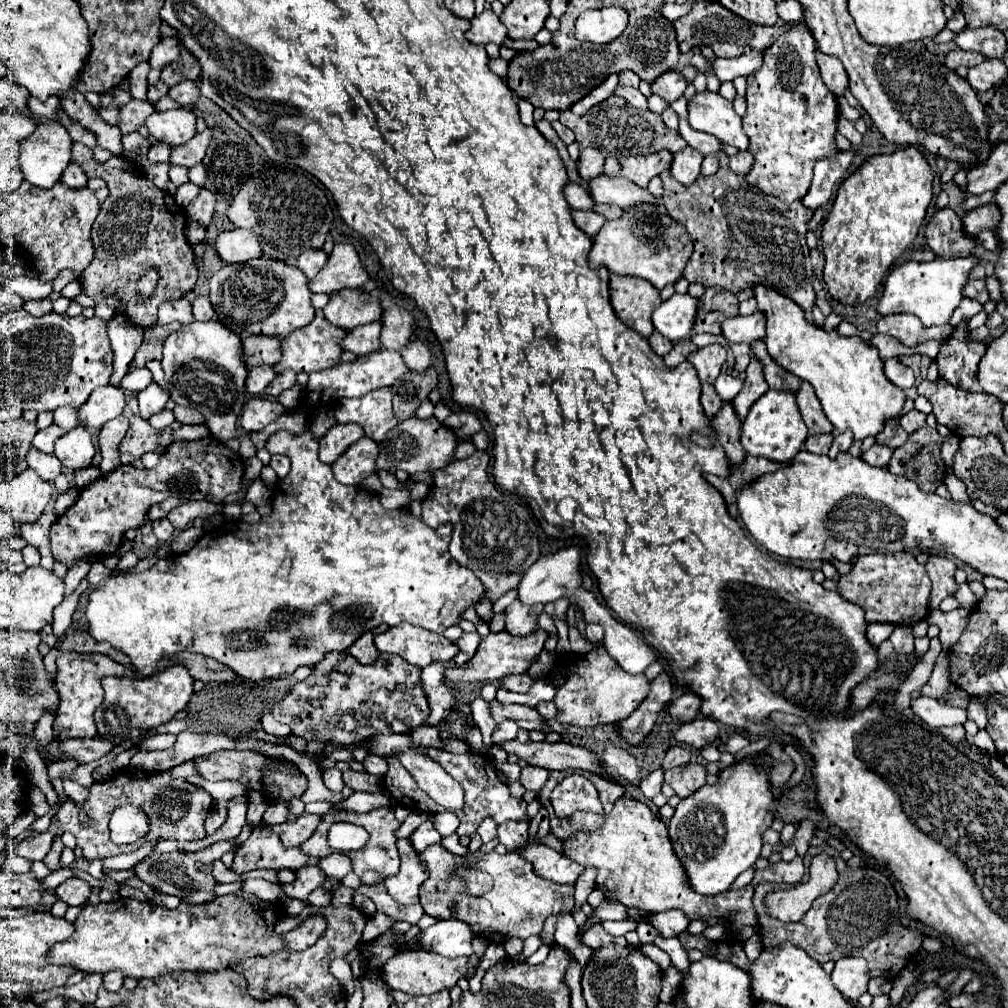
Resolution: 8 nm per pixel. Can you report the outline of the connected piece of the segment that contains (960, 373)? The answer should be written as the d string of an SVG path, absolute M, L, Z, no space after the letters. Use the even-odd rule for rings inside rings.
M961 320L957 332L953 332L953 336L949 336L945 344L947 346L941 346L935 358L939 376L955 388L969 390L977 374L977 364L987 350L987 344L969 340L967 320Z

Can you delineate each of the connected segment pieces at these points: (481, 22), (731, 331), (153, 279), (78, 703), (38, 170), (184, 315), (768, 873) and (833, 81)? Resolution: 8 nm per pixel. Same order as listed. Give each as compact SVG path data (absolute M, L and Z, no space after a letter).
M483 10L481 14L473 16L471 28L465 32L465 38L473 44L495 42L501 46L507 38L507 28L501 24L499 16L493 10Z
M755 312L751 316L733 316L721 326L721 334L729 344L751 344L765 336L765 316Z
M150 269L147 274L139 280L137 288L140 292L141 298L149 298L153 294L155 288L157 287L158 279L159 274L157 270Z
M65 652L57 658L57 676L55 676L55 688L59 692L59 706L55 712L55 732L59 740L69 738L95 738L97 728L93 722L95 708L103 702L103 688L101 678L103 676L123 676L125 668L111 660L105 654L75 654Z
M47 120L37 124L35 132L29 134L19 148L19 164L25 180L29 180L37 188L53 188L59 182L63 170L71 162L71 138L67 128L59 120Z
M179 298L179 300L167 300L165 304L161 304L159 312L157 312L157 324L166 325L174 321L181 324L191 324L195 318L191 314L191 304L187 298Z
M795 856L791 862L777 862L777 864L769 864L765 870L761 870L761 874L757 872L757 876L753 878L753 882L749 886L757 886L761 880L779 880L783 884L797 884L803 878L803 860L801 856Z
M817 50L817 64L819 64L821 76L823 76L823 82L827 84L827 88L835 96L843 96L843 92L849 86L849 80L847 80L847 72L845 72L841 60L831 58L831 56L825 56L823 52Z

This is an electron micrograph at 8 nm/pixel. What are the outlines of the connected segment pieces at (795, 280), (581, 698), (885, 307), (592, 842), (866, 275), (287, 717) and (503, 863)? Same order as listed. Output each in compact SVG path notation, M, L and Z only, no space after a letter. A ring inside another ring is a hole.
M719 168L713 176L699 176L701 180L685 186L677 180L673 180L671 172L661 172L663 180L663 196L661 204L667 208L669 216L679 220L693 240L693 254L687 260L685 266L685 278L689 282L697 282L705 288L719 286L729 292L733 292L741 302L751 298L749 284L763 284L767 288L777 290L779 294L791 298L795 304L799 304L805 312L811 312L815 304L815 290L811 286L813 282L813 268L811 268L811 252L805 242L807 234L807 222L811 220L813 212L803 206L801 200L793 204L785 204L777 198L771 198L763 192L751 192L745 176L733 174L727 168Z
M605 648L589 654L561 654L549 674L565 678L565 682L557 688L553 702L557 706L557 722L569 726L587 728L625 720L649 692L649 680L643 674L627 674L625 670L617 668L617 662Z
M975 256L967 258L937 258L931 262L903 262L895 266L883 286L883 294L877 302L877 312L881 316L885 314L897 314L897 312L911 312L917 318L921 318L921 324L925 328L947 324L953 310L961 302L961 288L967 284L967 274L973 266L977 266L979 260Z
M619 798L613 804L605 824L593 832L577 832L563 840L563 854L585 868L597 868L597 888L607 900L617 900L645 912L665 912L679 908L689 920L705 920L709 926L725 924L731 930L753 926L757 914L749 904L749 886L743 890L727 890L717 896L701 896L693 892L687 874L675 856L667 826L651 812L651 808L635 798Z
M915 146L897 150L893 154L871 156L867 162L863 162L857 168L857 172L853 172L847 180L841 182L833 208L821 230L821 242L825 254L823 280L827 284L829 294L835 300L843 304L855 304L875 296L891 264L907 250L907 246L913 246L919 228L923 224L927 206L931 202L931 184L933 184L933 170L925 160L925 156Z
M329 652L325 658L313 668L311 676L303 682L297 682L293 690L275 704L273 716L291 726L291 734L305 738L305 740L317 740L323 744L353 744L361 742L363 738L369 738L373 734L397 734L407 732L419 724L423 724L427 716L427 698L419 686L421 670L413 664L407 664L399 656L391 654L379 654L379 658L369 664L361 666L355 658L351 658L345 652Z
M479 850L479 852L469 852L463 858L469 864L493 876L493 890L477 898L455 898L457 912L459 912L457 918L471 924L473 934L485 936L493 940L495 944L503 944L511 938L525 940L533 934L539 934L543 930L543 922L551 914L571 912L575 906L573 886L541 880L541 877L532 871L532 864L529 864L520 854L515 854L515 852L497 854L495 850L483 854Z

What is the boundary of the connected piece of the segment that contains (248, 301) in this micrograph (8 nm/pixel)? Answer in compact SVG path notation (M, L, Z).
M267 256L253 258L245 264L227 264L209 280L209 300L217 318L239 336L277 336L287 338L293 330L307 326L315 318L309 302L309 280L295 266L271 260Z

